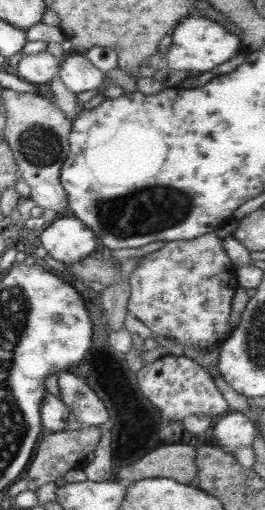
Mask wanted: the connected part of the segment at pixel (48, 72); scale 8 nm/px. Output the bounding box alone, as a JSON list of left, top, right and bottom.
[18,50,61,86]

